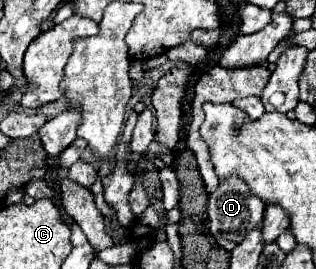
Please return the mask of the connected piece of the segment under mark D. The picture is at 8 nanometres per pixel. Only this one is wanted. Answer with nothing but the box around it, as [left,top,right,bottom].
[208,178,264,252]

